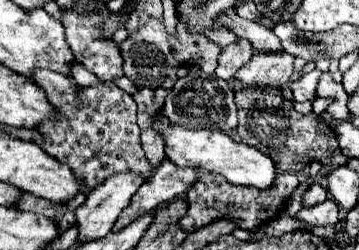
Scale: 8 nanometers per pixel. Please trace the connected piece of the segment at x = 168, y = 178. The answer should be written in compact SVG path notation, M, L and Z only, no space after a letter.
M164 158L162 164L154 170L154 176L140 186L140 190L144 190L144 198L134 196L130 200L128 208L124 208L124 212L116 220L114 232L126 228L142 212L144 214L152 212L158 204L164 204L164 202L170 202L170 200L178 198L180 194L184 194L194 184L196 178L198 178L198 170L174 166L174 162Z

